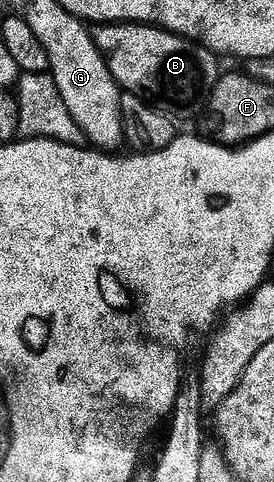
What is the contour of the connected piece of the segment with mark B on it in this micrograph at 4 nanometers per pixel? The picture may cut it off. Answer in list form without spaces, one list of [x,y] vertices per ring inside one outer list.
[[[101,25],[95,30],[94,36],[98,51],[104,56],[121,90],[135,97],[155,99],[156,108],[169,115],[192,113],[196,108],[197,112],[222,76],[221,62],[209,49],[154,25]]]

